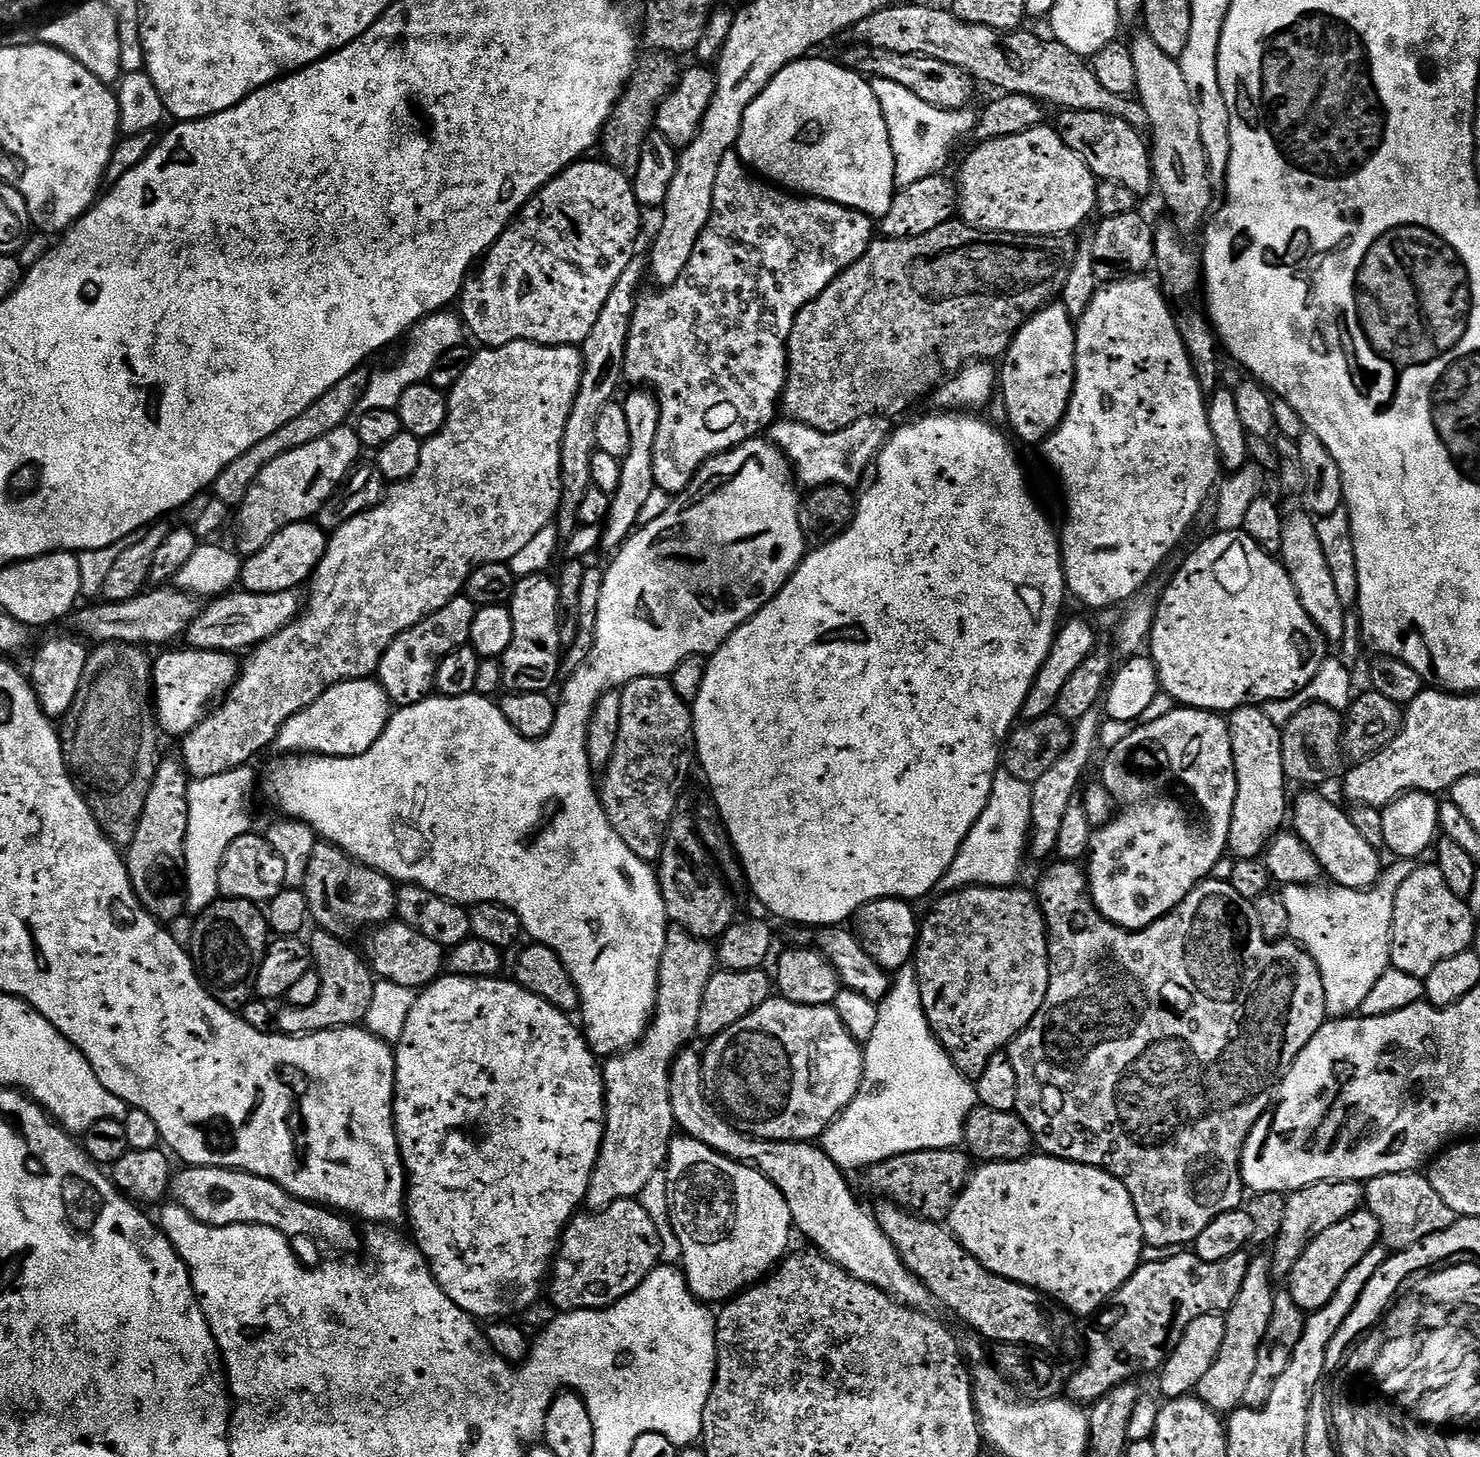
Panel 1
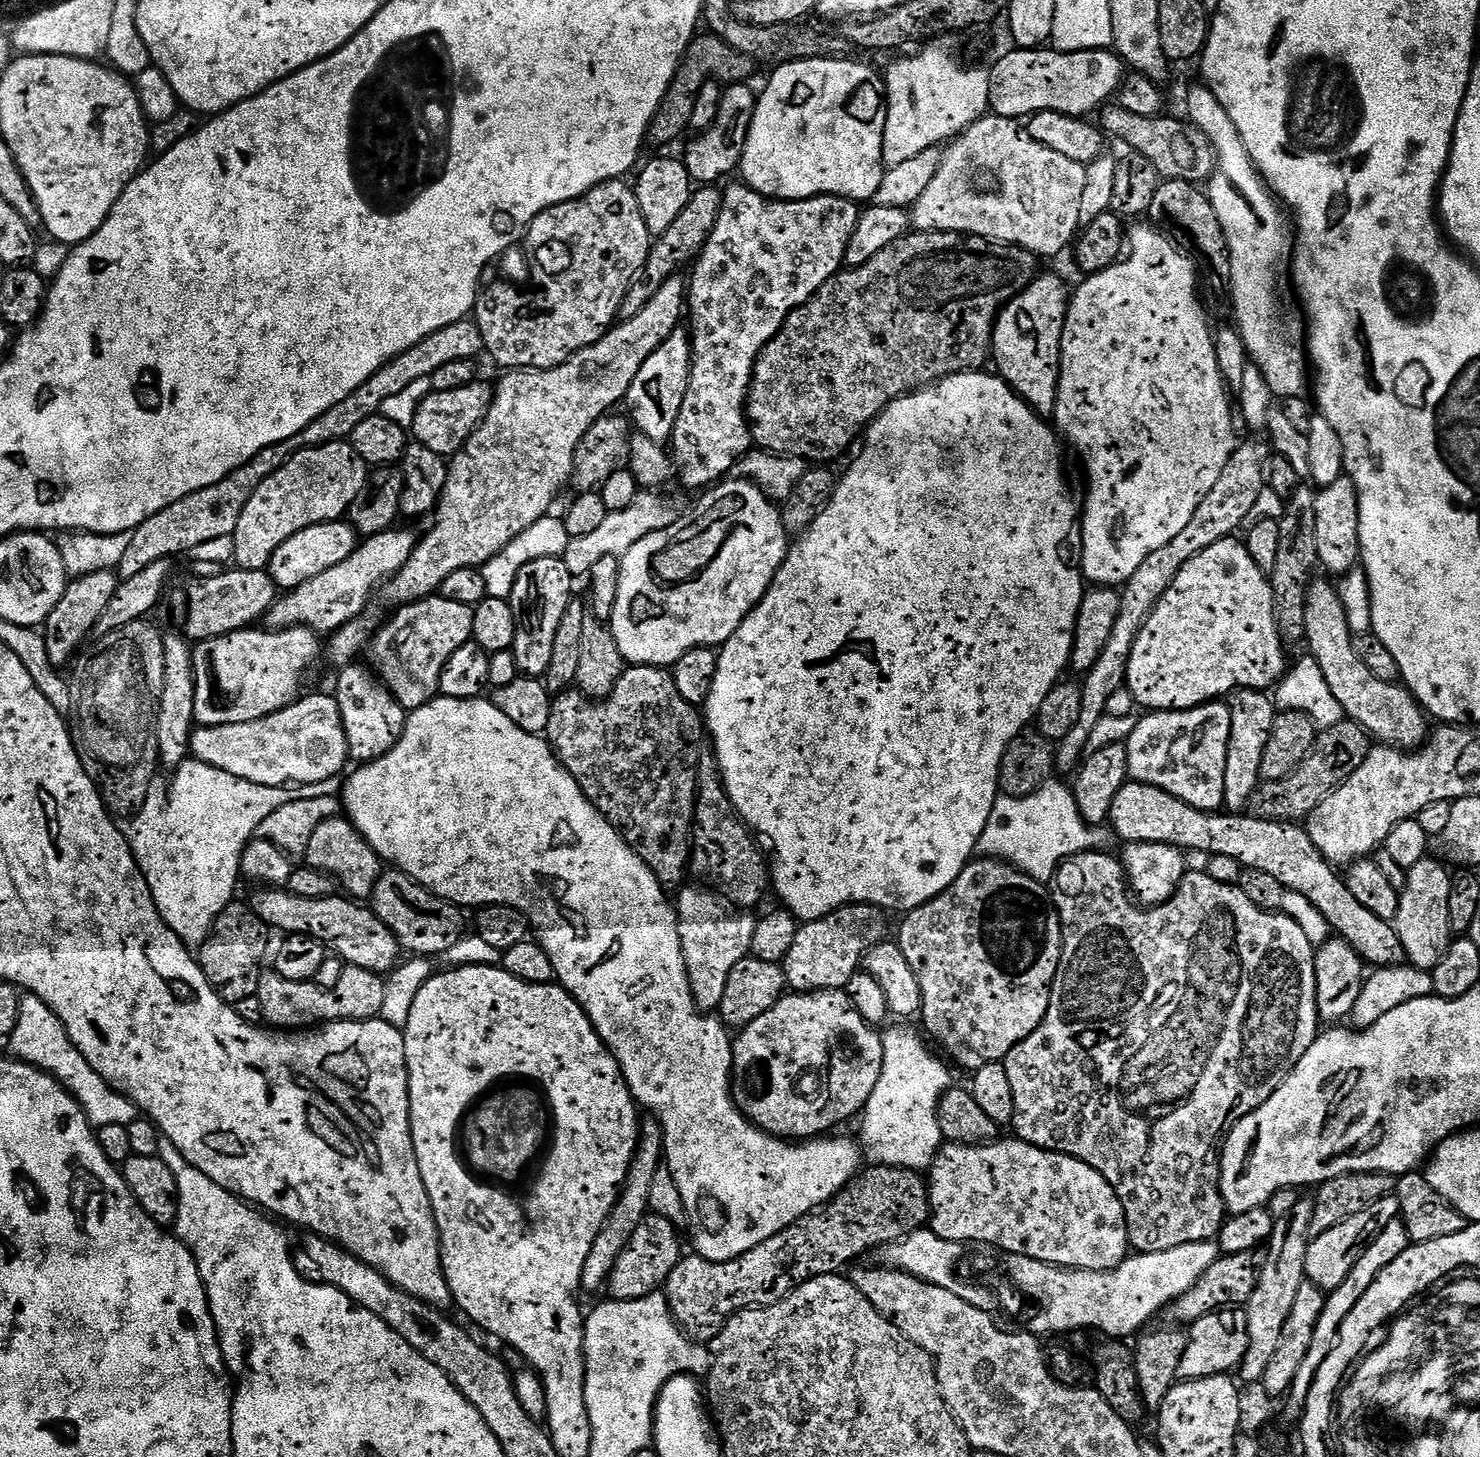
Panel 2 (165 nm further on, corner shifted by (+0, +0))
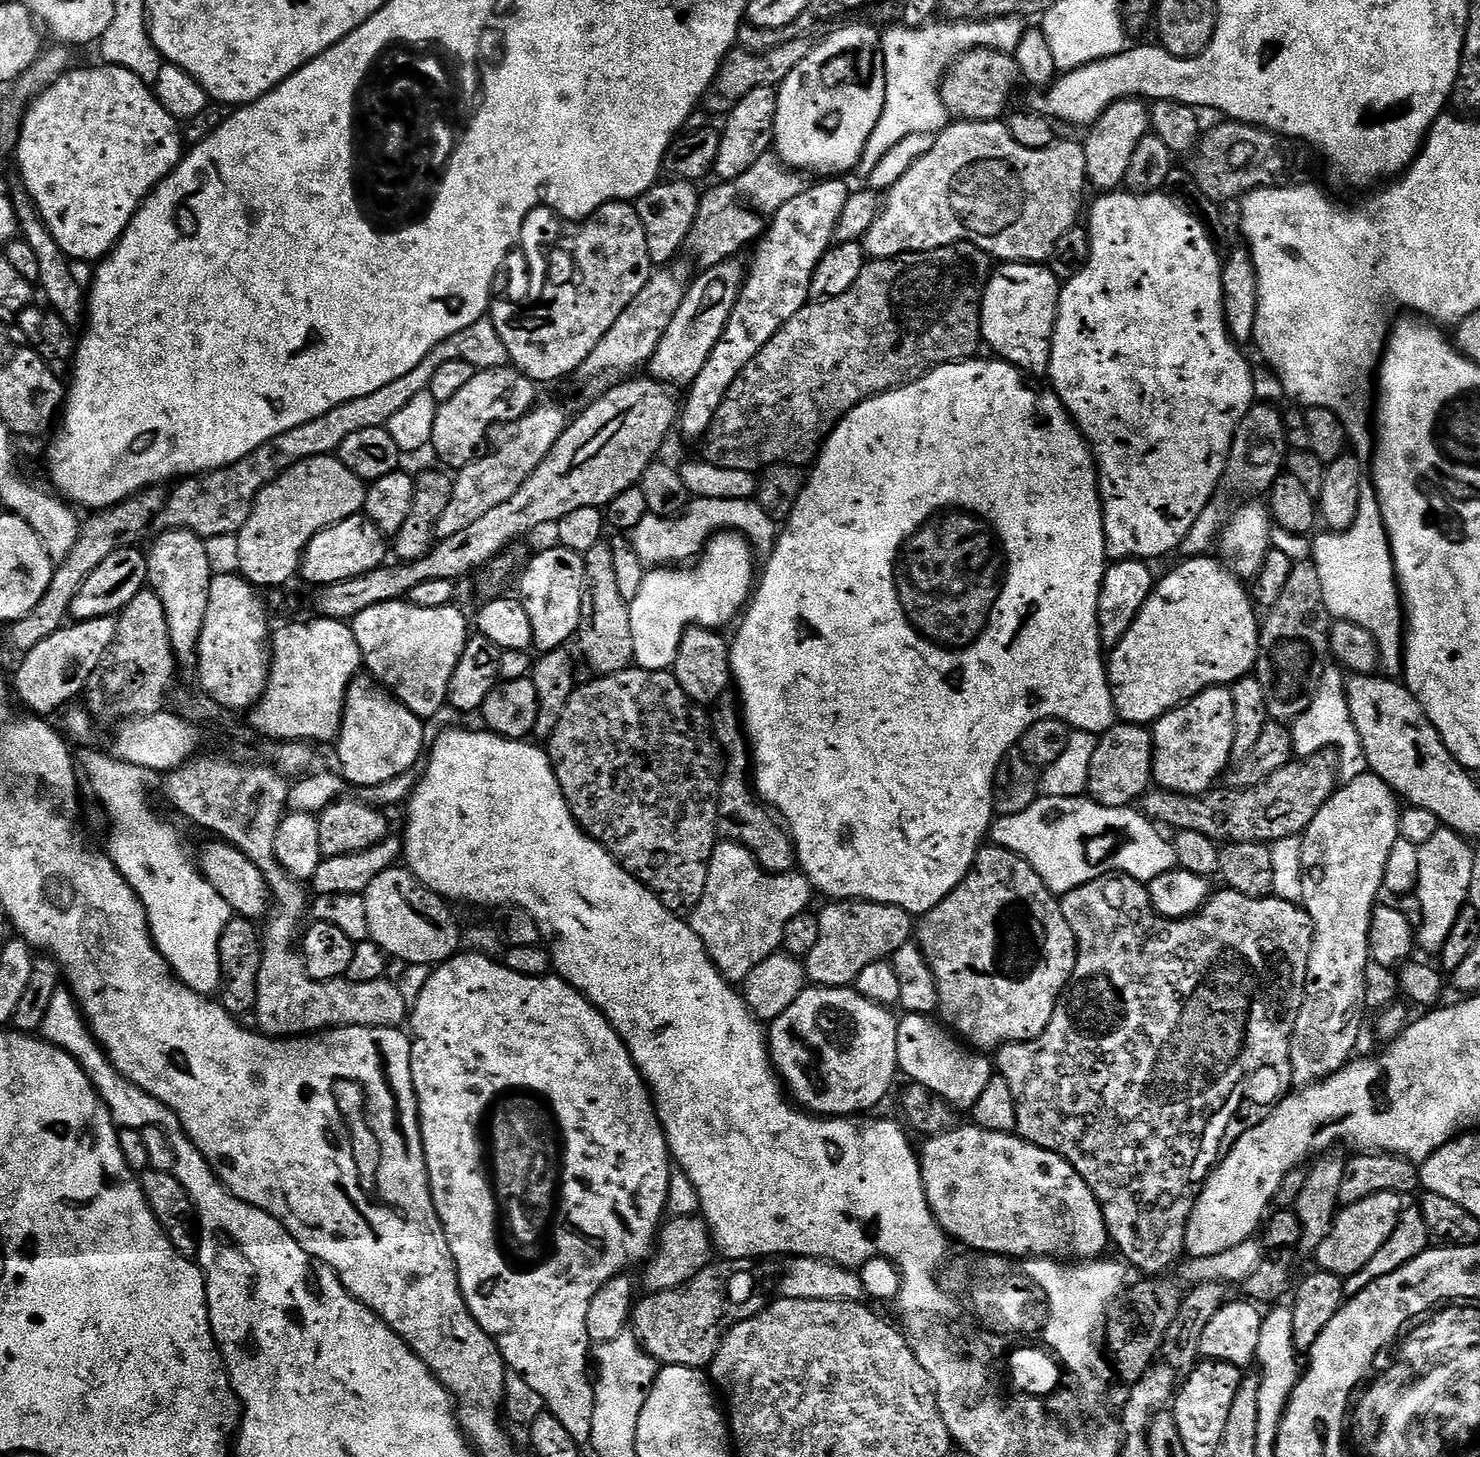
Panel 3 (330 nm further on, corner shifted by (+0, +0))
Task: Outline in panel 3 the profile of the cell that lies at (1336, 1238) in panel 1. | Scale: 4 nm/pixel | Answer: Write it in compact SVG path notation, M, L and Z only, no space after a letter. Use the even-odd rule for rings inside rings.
M1396 1192L1370 1194L1370 1198L1343 1205L1337 1211L1330 1234L1326 1234L1326 1238L1322 1238L1322 1246L1318 1246L1314 1257L1315 1267L1321 1272L1332 1272L1341 1278L1353 1276L1362 1270L1362 1266L1366 1266L1366 1262L1370 1262L1370 1258L1374 1258L1374 1254L1378 1254L1386 1238L1394 1234L1394 1226L1398 1226L1398 1218L1405 1207L1405 1201Z

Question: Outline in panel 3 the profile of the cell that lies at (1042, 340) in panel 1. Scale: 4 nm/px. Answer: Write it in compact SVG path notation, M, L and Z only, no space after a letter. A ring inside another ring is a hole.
M1004 262L993 271L980 303L980 334L985 345L993 348L999 359L1013 364L1025 374L1033 372L1047 377L1052 357L1052 335L1056 329L1056 315L1060 301L1062 281L1048 266L1040 262Z

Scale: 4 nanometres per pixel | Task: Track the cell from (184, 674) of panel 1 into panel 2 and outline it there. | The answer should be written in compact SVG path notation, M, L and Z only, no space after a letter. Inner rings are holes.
M253 626L243 628L240 632L231 632L218 638L199 641L192 650L196 679L194 682L196 724L213 728L214 726L238 725L239 722L254 722L295 704L302 695L300 687L303 686L308 671L315 666L319 656L321 659L322 640L310 628L265 630L263 627Z

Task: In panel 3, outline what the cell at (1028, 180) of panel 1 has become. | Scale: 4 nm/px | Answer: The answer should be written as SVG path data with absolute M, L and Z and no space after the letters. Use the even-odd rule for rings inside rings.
M1000 120L952 122L936 136L932 149L918 158L883 197L882 207L863 238L864 251L873 260L892 260L902 254L929 252L962 243L978 246L987 256L1000 262L1044 262L1059 238L1077 227L1079 220L1076 219L1079 216L1081 219L1085 207L1087 179L1083 143L1064 140L1048 148L1030 150L1018 146L1007 123Z

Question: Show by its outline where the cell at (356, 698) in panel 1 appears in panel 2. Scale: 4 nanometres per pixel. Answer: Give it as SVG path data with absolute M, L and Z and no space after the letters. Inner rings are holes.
M332 694L301 695L295 704L254 722L197 727L192 733L191 755L206 762L206 766L218 766L218 770L234 774L234 778L246 778L246 782L258 782L258 786L279 788L335 780L341 775L339 772L344 763L350 760L342 714Z

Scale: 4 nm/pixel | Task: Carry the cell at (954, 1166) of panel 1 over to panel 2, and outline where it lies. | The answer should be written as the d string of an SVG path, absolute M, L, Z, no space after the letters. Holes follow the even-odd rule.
M868 1166L824 1207L817 1208L815 1212L807 1212L786 1230L774 1234L774 1238L766 1238L766 1242L754 1246L754 1250L746 1250L746 1254L738 1258L714 1262L695 1254L685 1255L674 1266L674 1270L662 1285L664 1297L668 1299L668 1309L676 1319L676 1325L689 1340L710 1342L736 1312L744 1308L764 1308L768 1304L778 1302L783 1296L789 1296L796 1285L803 1284L806 1280L839 1273L844 1270L840 1268L846 1267L851 1260L856 1260L860 1256L858 1249L848 1248L848 1224L852 1227L852 1240L860 1248L880 1250L906 1239L909 1234L929 1223L928 1185L927 1179L921 1173L909 1168Z

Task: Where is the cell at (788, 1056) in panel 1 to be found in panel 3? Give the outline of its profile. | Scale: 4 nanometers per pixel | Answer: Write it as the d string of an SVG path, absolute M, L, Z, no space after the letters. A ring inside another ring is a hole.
M819 986L805 987L802 994L798 994L798 998L794 1002L794 1006L790 1006L790 1010L786 1010L786 1014L782 1014L777 1020L771 1021L766 1028L766 1039L768 1042L768 1054L772 1057L772 1066L776 1070L776 1075L780 1077L787 1095L803 1111L809 1114L815 1114L825 1118L834 1116L854 1116L857 1114L868 1114L876 1108L888 1096L888 1091L892 1088L892 1083L898 1077L898 1030L896 1029L898 1020L897 1017L883 1008L881 1004L870 1002L866 998L862 998L862 994L858 994L855 987L849 986L846 988L821 988Z

